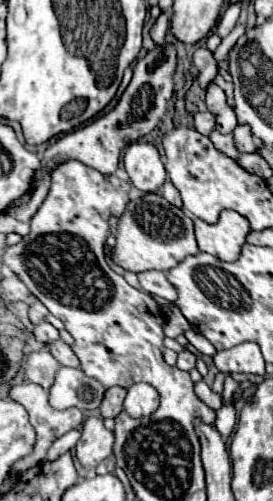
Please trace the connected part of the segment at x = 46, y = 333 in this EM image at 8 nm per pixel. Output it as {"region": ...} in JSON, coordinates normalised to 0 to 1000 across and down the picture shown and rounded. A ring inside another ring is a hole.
{"region":[[[150,641],[143,649],[128,649],[121,669],[128,669],[128,677],[136,677],[143,685],[165,685],[165,689],[216,677],[216,661],[209,661],[187,645],[172,645],[172,641]]]}

